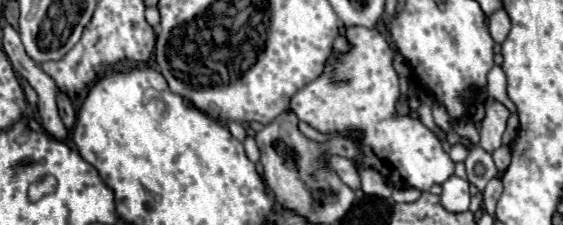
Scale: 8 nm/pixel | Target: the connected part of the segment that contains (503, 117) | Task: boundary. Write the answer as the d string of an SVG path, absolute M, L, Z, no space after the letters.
M494 101L490 107L486 107L486 117L480 125L480 147L488 153L494 153L502 145L502 135L506 131L510 111Z

